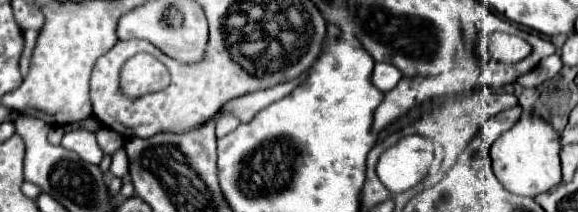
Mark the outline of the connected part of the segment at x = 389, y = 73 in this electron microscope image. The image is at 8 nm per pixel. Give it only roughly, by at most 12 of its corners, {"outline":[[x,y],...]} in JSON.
{"outline":[[378,62],[372,84],[382,92],[392,90],[402,78],[394,64]]}

